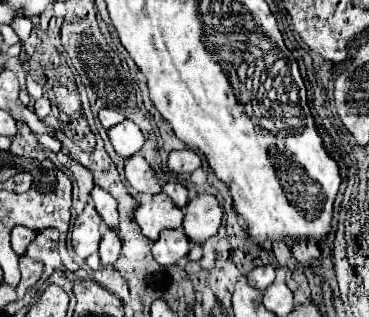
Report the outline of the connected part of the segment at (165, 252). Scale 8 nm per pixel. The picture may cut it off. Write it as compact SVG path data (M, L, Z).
M166 229L152 247L152 255L162 265L176 265L190 251L190 239L182 229Z

